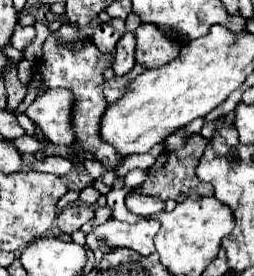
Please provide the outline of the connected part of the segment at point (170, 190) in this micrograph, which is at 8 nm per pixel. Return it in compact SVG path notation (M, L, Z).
M196 134L196 136L188 138L188 142L186 142L186 146L182 150L178 150L178 152L168 152L168 150L162 152L158 162L150 168L148 180L138 188L138 192L146 194L146 196L156 196L156 198L160 198L164 202L170 200L170 198L176 200L176 202L182 202L184 198L188 198L192 194L206 194L204 182L200 182L196 172L194 172L198 162L200 162L200 156L202 156L206 144L208 144L208 140L204 140L200 134Z

